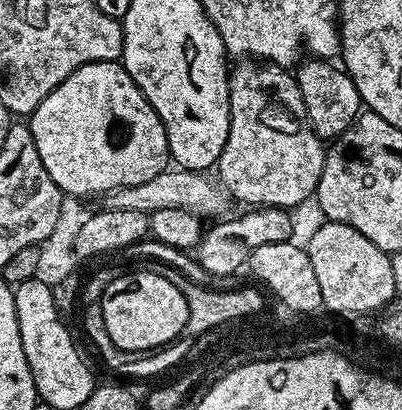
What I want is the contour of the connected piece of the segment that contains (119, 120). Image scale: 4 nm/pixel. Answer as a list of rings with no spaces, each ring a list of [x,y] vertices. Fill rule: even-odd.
[[[98,61],[97,63],[89,63],[77,71],[73,71],[73,75],[66,77],[66,79],[35,108],[34,113],[30,114],[29,124],[33,139],[37,143],[37,155],[41,155],[41,163],[45,163],[45,171],[49,171],[53,183],[57,183],[57,187],[62,189],[64,194],[73,197],[88,199],[87,197],[95,197],[98,193],[100,193],[100,195],[106,195],[121,187],[133,187],[137,183],[145,183],[148,179],[153,179],[153,175],[162,173],[169,165],[167,132],[165,131],[165,127],[161,123],[157,111],[148,103],[147,96],[137,87],[137,83],[133,83],[133,79],[119,61]]]

